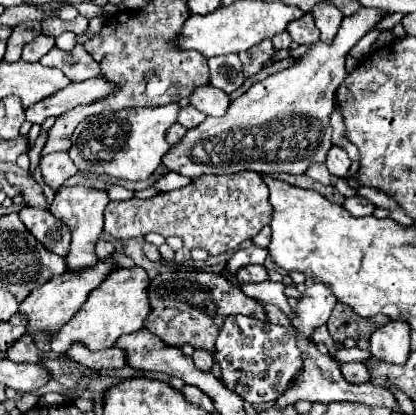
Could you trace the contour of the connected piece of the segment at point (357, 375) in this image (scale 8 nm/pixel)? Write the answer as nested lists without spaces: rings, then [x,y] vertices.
[[[344,363],[344,365],[340,365],[340,369],[348,383],[354,383],[354,385],[370,383],[370,371],[366,369],[364,363]]]

